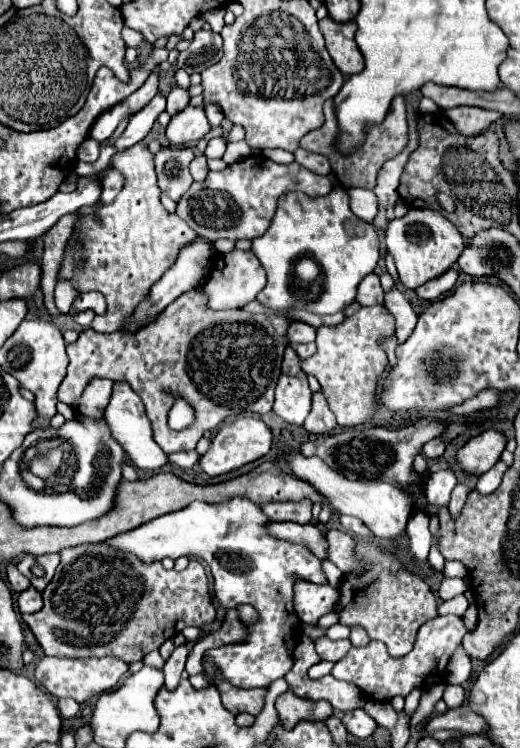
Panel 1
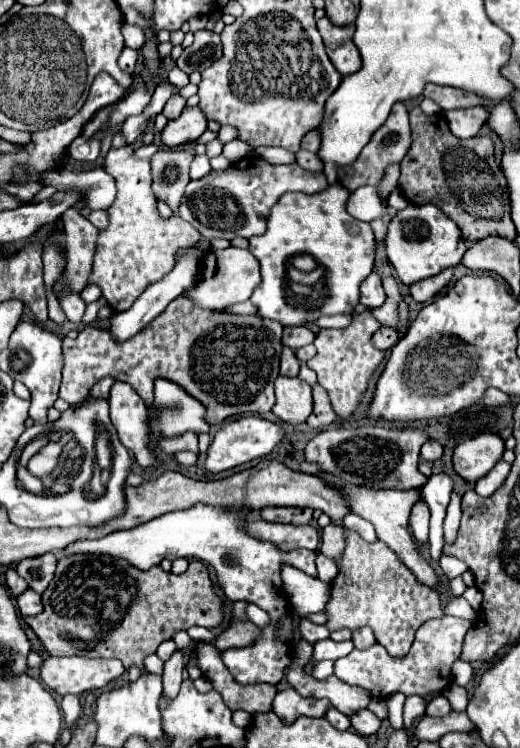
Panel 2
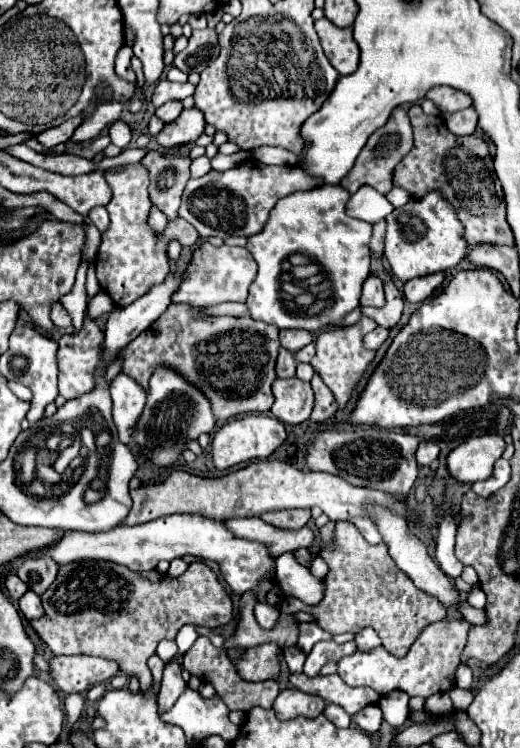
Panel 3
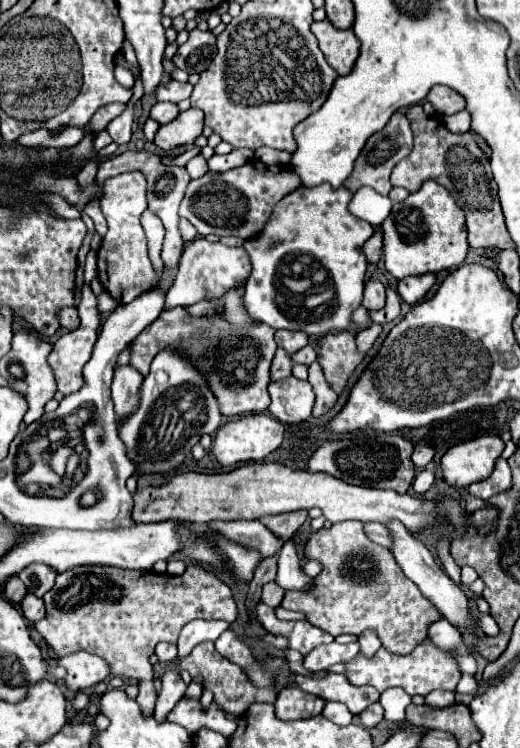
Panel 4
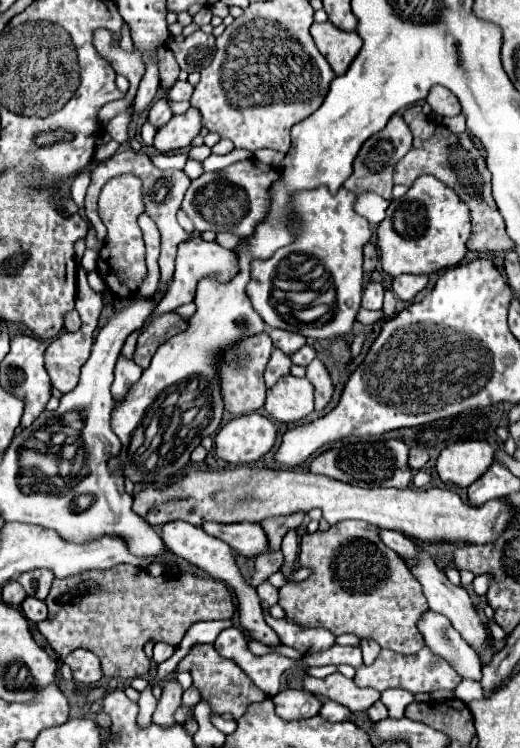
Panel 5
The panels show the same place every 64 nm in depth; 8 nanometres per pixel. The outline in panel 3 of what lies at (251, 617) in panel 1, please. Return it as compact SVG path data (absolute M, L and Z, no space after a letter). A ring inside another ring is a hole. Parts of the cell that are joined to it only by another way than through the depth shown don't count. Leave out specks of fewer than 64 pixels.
M258 602L256 608L254 608L254 616L256 616L256 622L266 628L266 630L272 630L278 622L278 608L276 606L268 606L264 602Z

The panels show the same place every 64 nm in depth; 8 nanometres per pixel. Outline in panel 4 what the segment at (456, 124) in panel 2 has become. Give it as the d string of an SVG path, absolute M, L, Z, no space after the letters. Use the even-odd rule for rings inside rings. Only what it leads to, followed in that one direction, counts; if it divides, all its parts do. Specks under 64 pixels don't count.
M462 110L462 112L454 114L454 116L446 116L444 124L452 132L468 132L470 130L470 114L466 110Z

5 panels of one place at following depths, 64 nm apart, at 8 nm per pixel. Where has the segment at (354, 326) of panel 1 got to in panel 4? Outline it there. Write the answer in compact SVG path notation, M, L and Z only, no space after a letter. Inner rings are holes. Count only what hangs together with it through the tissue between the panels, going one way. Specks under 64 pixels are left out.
M356 328L356 330L346 330L346 332L336 332L336 334L326 334L322 338L322 344L320 344L320 352L318 352L318 362L326 374L326 380L330 382L330 386L336 390L336 392L342 392L346 380L350 378L350 374L354 372L354 368L360 364L360 360L364 358L364 354L360 354L356 350L356 344L354 344L354 336L356 332L362 330L362 328Z

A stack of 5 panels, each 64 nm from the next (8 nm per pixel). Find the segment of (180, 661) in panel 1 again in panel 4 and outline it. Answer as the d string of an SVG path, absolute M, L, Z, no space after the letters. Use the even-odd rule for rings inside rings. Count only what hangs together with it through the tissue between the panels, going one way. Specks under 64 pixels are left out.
M174 666L166 668L166 672L162 676L162 690L158 694L158 702L156 702L156 710L154 710L154 720L166 722L166 716L182 700L184 692L186 692L186 684L182 682L178 668L174 668Z

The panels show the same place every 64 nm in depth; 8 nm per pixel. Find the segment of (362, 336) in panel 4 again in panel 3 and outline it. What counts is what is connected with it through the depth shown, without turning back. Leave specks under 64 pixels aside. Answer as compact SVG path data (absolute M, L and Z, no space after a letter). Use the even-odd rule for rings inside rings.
M377 326L364 336L363 343L367 349L377 350L385 342L388 335L389 329Z

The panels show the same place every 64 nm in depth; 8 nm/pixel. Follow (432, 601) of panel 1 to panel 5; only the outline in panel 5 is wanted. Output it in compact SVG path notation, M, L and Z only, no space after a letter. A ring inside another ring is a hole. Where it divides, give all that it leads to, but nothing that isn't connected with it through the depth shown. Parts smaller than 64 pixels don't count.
M342 520L326 532L304 534L300 542L298 564L310 568L312 574L302 582L288 582L280 588L278 606L284 608L286 620L304 628L328 628L332 634L356 634L360 640L368 638L378 642L382 648L398 652L398 654L416 654L424 648L424 638L416 630L416 618L424 610L428 610L424 592L420 590L420 582L408 572L406 562L390 550L384 542L380 542L378 526L360 522L360 520Z

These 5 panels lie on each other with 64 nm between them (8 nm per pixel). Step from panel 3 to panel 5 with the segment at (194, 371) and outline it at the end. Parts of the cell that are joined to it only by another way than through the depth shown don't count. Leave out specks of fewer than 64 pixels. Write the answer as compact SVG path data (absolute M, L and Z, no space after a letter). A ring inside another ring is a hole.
M168 312L156 320L152 320L148 324L148 328L140 334L138 344L136 344L136 352L134 352L134 362L140 368L146 368L150 364L150 358L154 356L154 352L158 350L160 344L164 344L168 338L172 338L174 334L178 334L180 330L184 330L186 320L182 320L178 314ZM266 332L260 336L246 338L244 342L240 342L240 346L236 346L236 350L228 350L228 354L224 356L224 362L220 366L224 402L226 402L228 412L240 416L240 414L248 414L248 412L254 412L264 406L266 386L264 386L262 374L264 374L268 358L270 358L270 352L272 352L272 340L268 338Z

